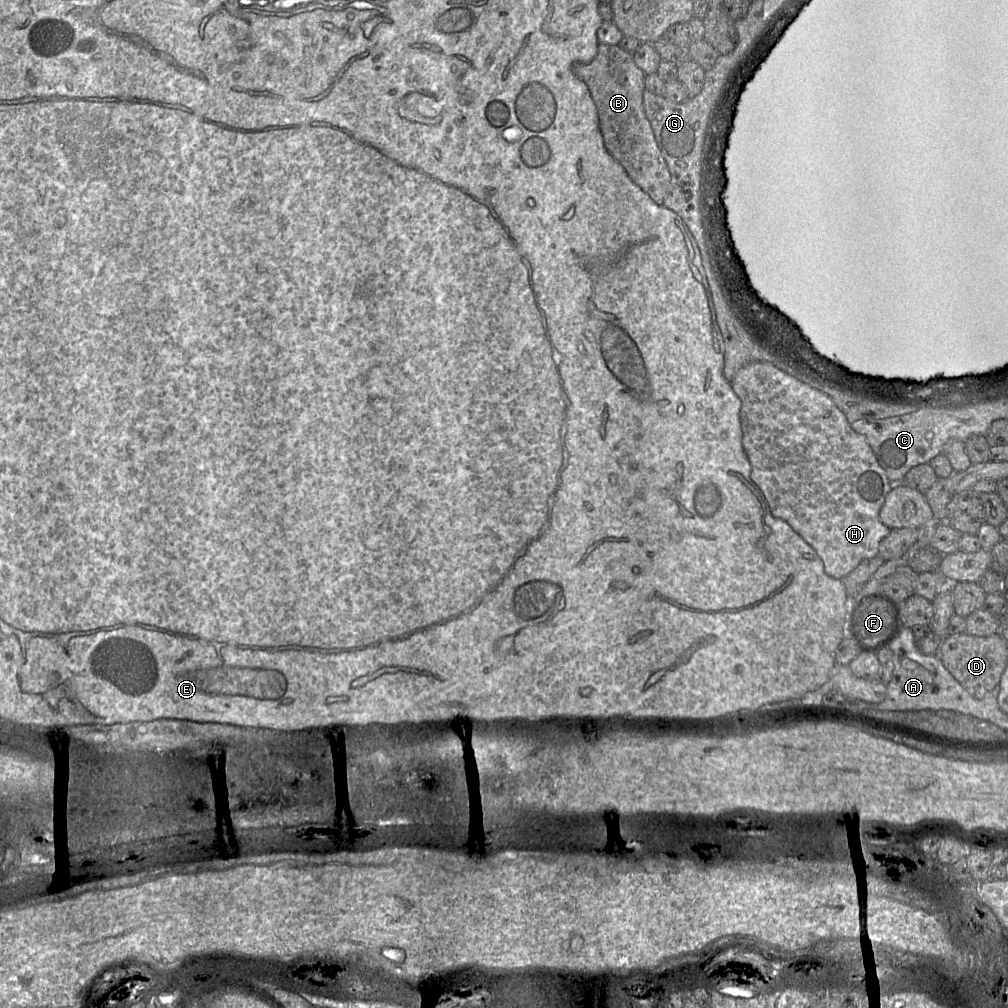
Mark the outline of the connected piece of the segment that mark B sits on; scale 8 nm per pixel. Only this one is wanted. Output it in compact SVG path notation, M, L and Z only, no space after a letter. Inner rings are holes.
M598 43L594 59L589 64L574 63L572 72L587 85L590 91L597 108L600 130L608 152L621 164L636 185L647 193L656 204L662 205L669 188L670 172L657 146L650 122L645 115L643 107L644 72L635 65L632 55L618 45L601 43Z

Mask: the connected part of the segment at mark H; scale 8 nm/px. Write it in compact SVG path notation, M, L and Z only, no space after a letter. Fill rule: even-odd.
M754 362L738 370L731 381L732 389L741 401L740 424L742 444L751 464L751 479L762 492L772 515L786 521L817 552L824 564L824 572L834 578L844 579L859 563L878 555L881 540L890 533L890 528L879 519L879 511L887 494L894 485L880 466L864 435L852 430L845 415L825 394L810 388L792 376L765 362Z

